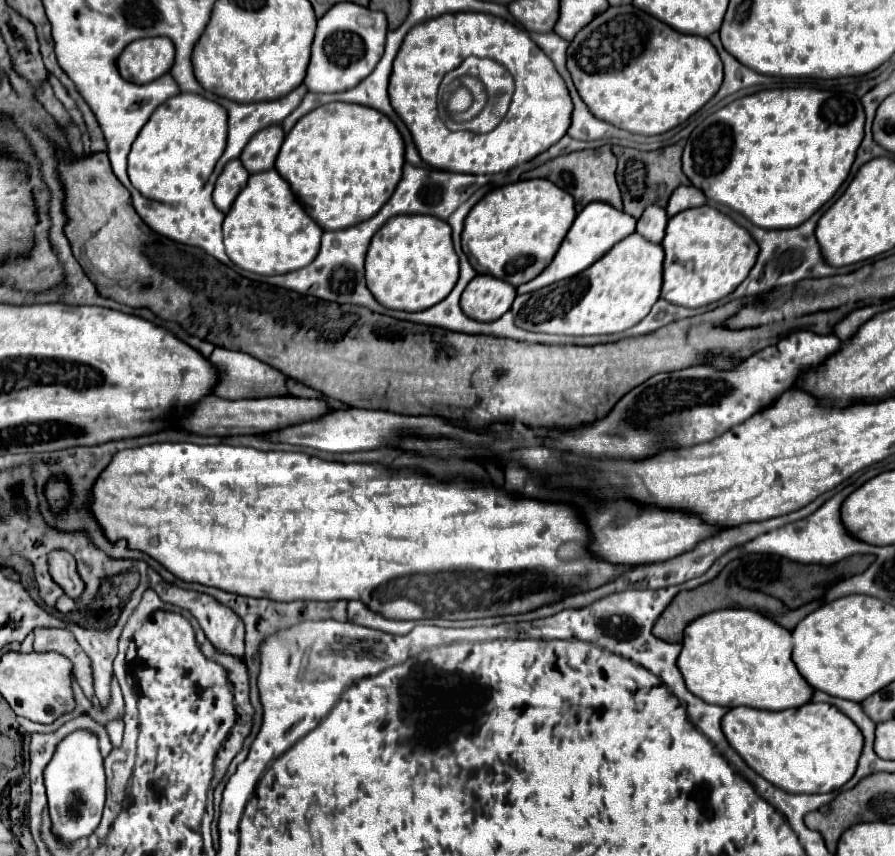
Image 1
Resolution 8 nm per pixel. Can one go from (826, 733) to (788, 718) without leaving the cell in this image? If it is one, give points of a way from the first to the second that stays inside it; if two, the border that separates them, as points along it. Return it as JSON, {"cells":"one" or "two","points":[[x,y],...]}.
{"cells":"one","points":[[817,735]]}

